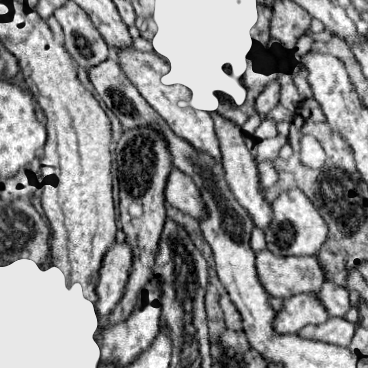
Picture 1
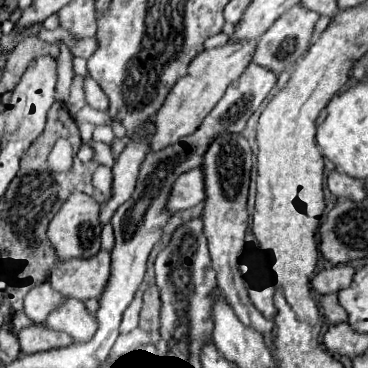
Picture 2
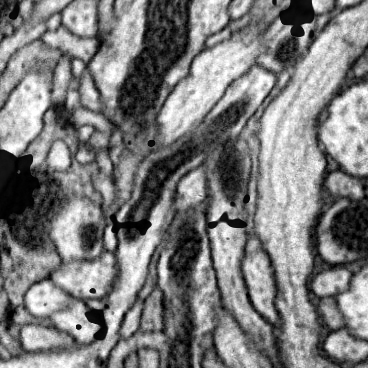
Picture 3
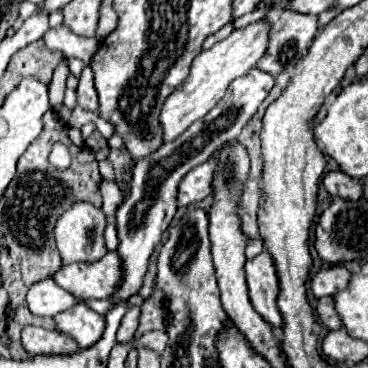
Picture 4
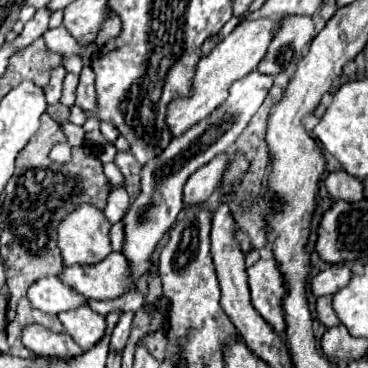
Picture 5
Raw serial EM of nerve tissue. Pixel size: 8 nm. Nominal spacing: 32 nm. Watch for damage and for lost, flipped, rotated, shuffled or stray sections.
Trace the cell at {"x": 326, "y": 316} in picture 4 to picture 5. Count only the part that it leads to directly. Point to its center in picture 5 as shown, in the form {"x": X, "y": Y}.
{"x": 323, "y": 305}

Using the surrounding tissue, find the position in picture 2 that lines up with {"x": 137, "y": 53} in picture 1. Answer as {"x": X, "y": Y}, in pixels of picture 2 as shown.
{"x": 222, "y": 52}

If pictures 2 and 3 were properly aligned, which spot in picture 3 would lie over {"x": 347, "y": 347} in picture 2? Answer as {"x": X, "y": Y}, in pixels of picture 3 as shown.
{"x": 349, "y": 353}

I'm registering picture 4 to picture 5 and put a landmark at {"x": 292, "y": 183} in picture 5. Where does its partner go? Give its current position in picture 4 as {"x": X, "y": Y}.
{"x": 290, "y": 182}

